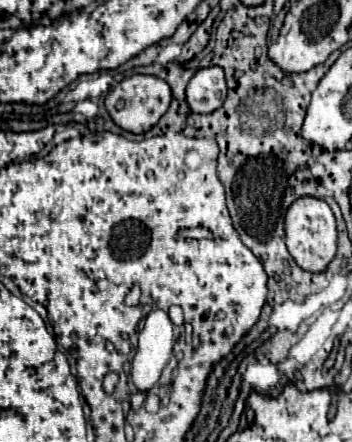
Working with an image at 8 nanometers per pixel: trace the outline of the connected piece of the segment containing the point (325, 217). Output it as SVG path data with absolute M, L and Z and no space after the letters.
M298 197L288 207L288 213L284 219L284 229L288 229L288 241L290 241L290 247L287 249L302 269L318 273L318 271L324 271L326 265L334 259L334 255L336 255L336 219L326 201L316 199L316 197Z

